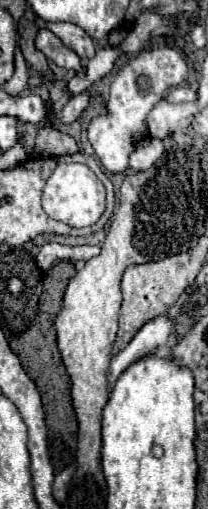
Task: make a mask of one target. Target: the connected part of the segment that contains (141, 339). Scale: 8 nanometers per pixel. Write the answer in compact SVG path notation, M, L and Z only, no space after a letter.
M159 316L147 322L137 332L137 336L113 358L109 368L109 386L115 384L119 374L125 368L129 368L129 364L141 360L141 356L149 356L149 352L157 352L157 348L161 348L167 342L171 332L173 332L173 322L167 316Z

